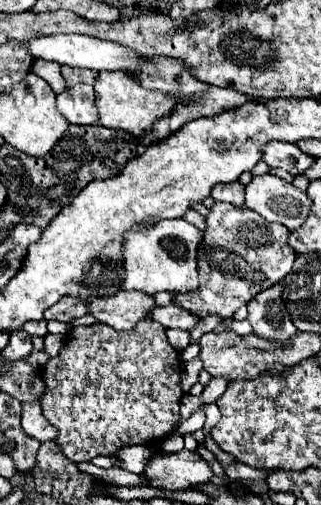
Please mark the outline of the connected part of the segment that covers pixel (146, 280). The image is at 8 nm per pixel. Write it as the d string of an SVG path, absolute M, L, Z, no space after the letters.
M178 218L160 220L154 226L140 230L130 230L124 240L124 290L138 290L144 294L158 292L192 292L198 288L198 248L202 242L202 232Z

